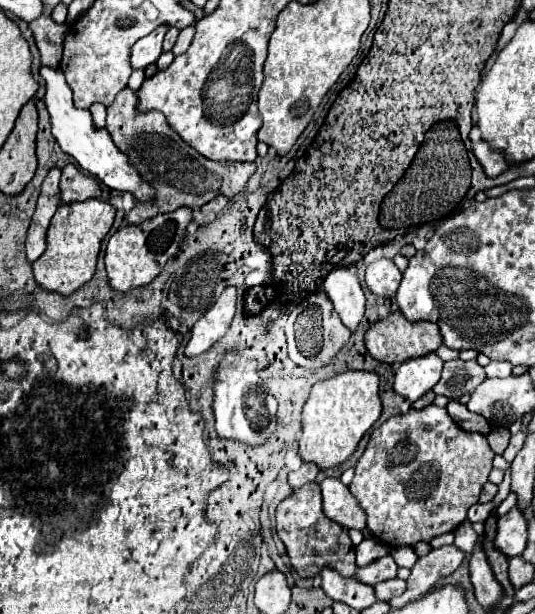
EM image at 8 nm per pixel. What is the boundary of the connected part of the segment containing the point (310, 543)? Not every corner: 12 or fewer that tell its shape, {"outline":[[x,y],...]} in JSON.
{"outline":[[317,483],[277,507],[277,535],[301,577],[357,571],[347,529]]}

